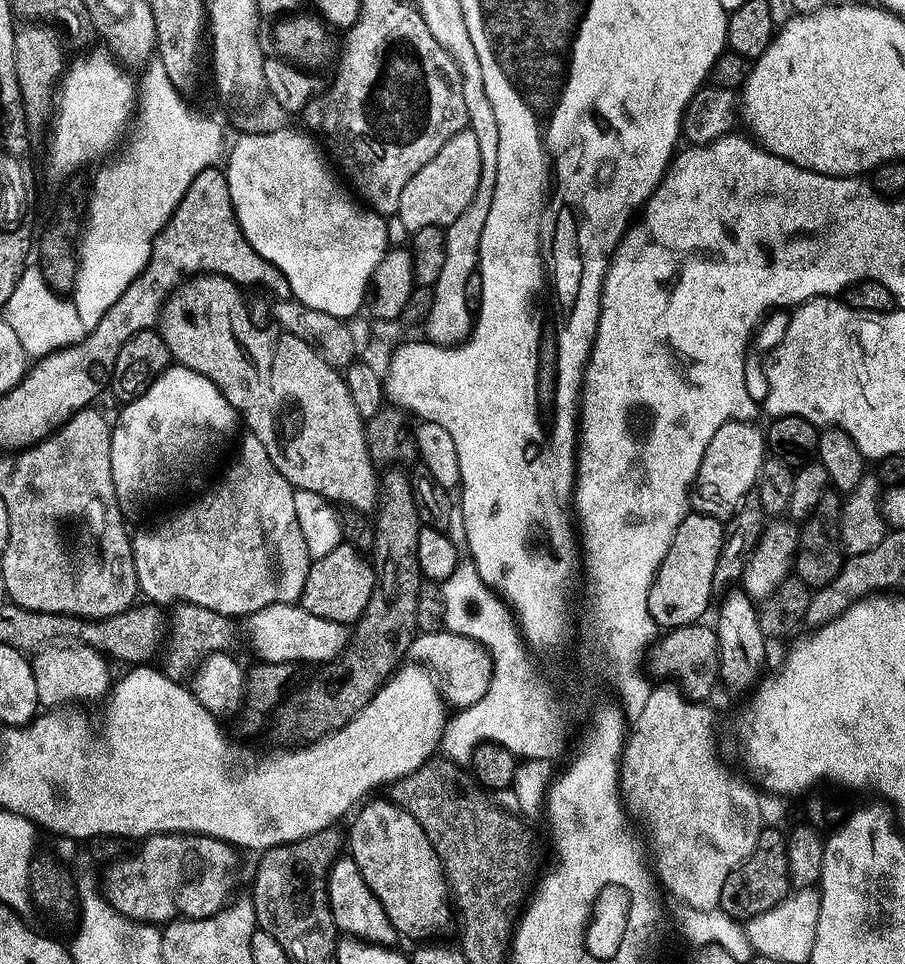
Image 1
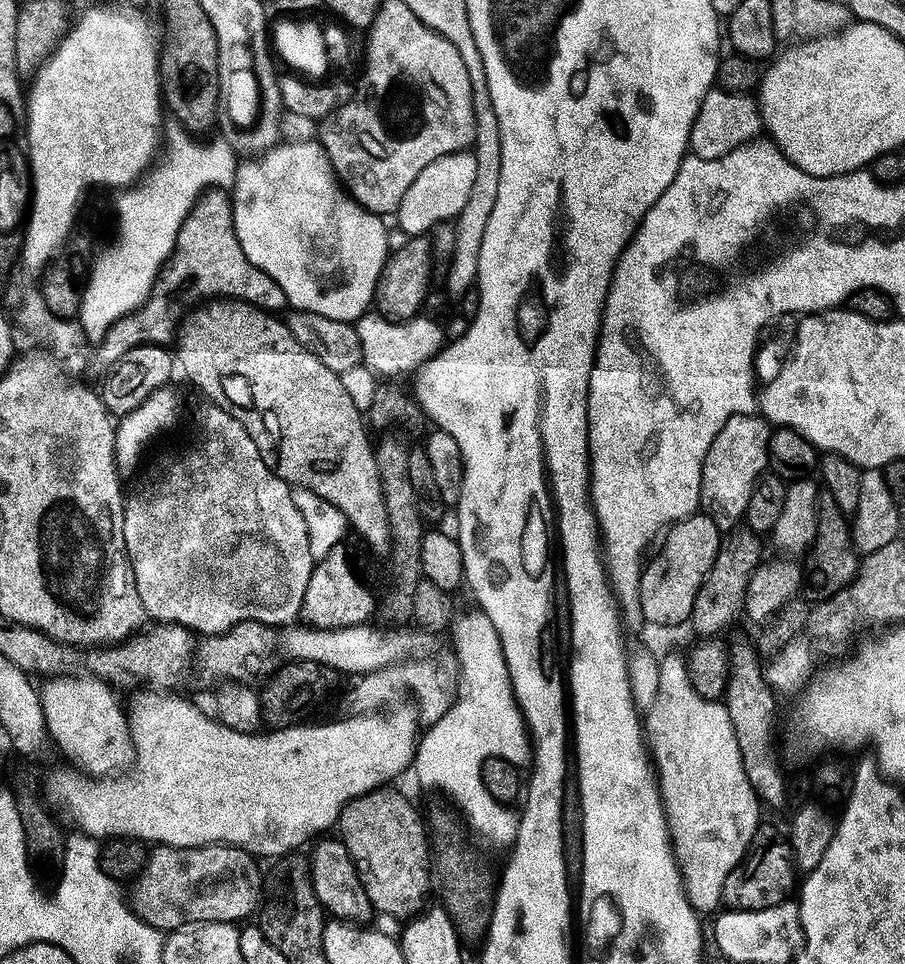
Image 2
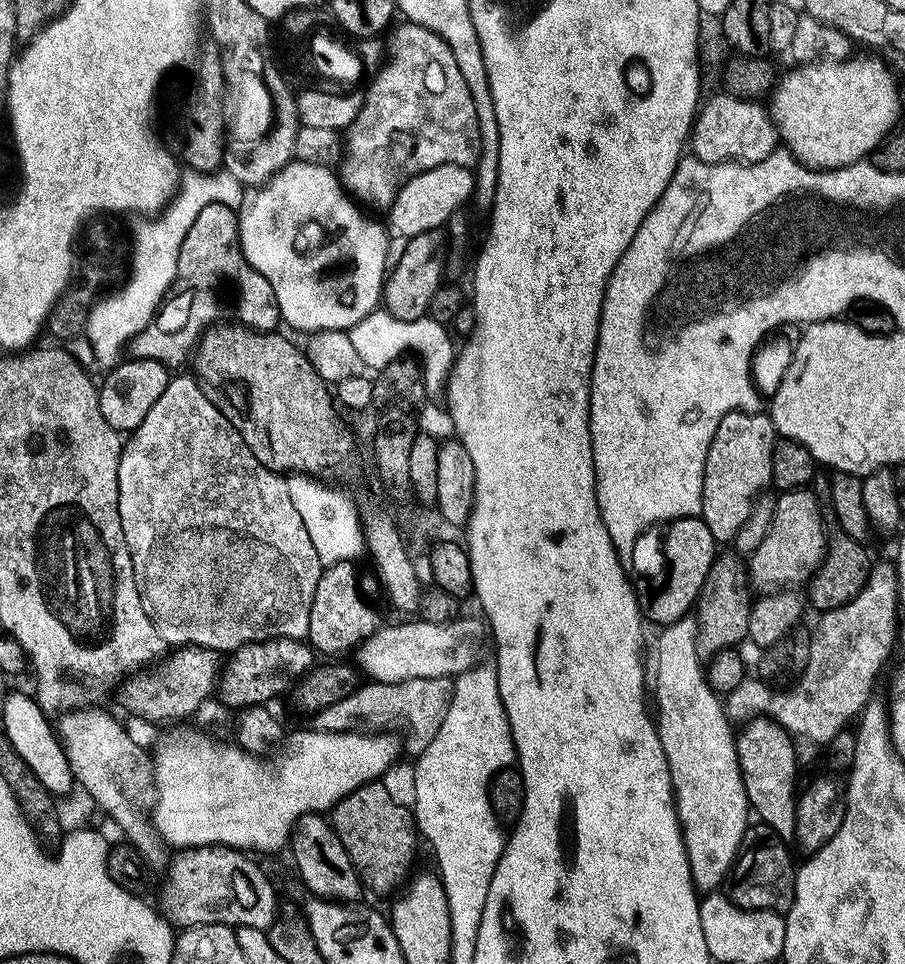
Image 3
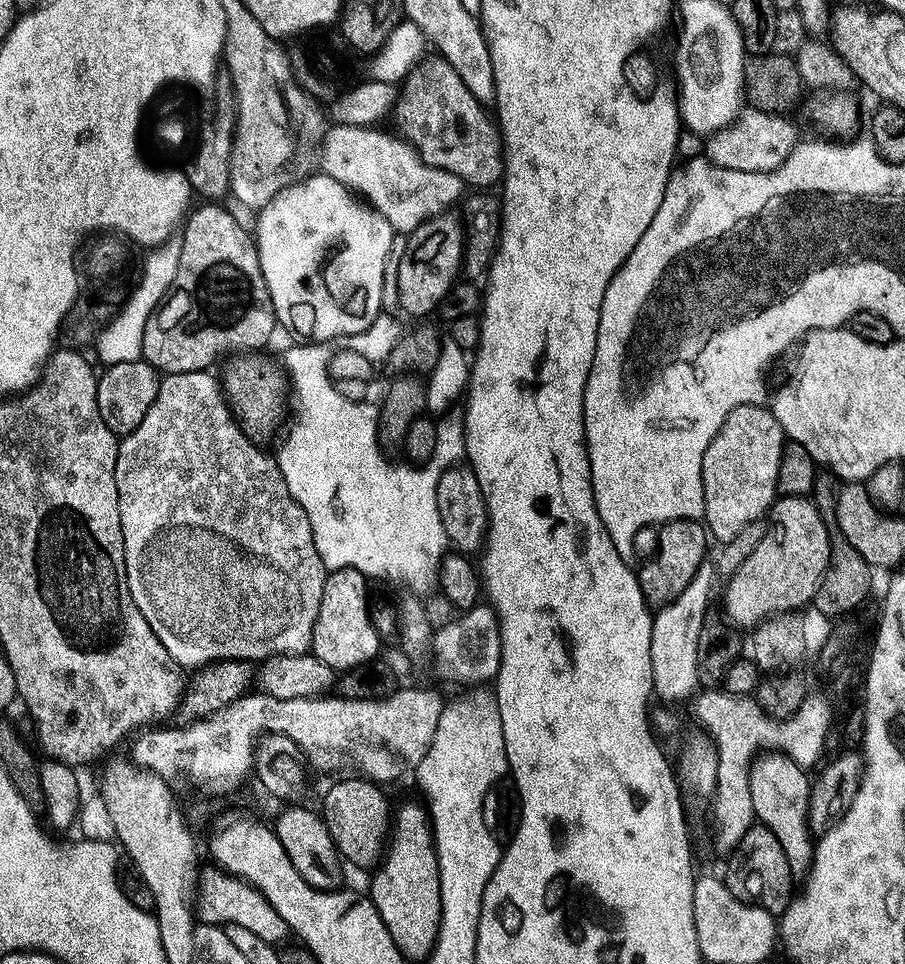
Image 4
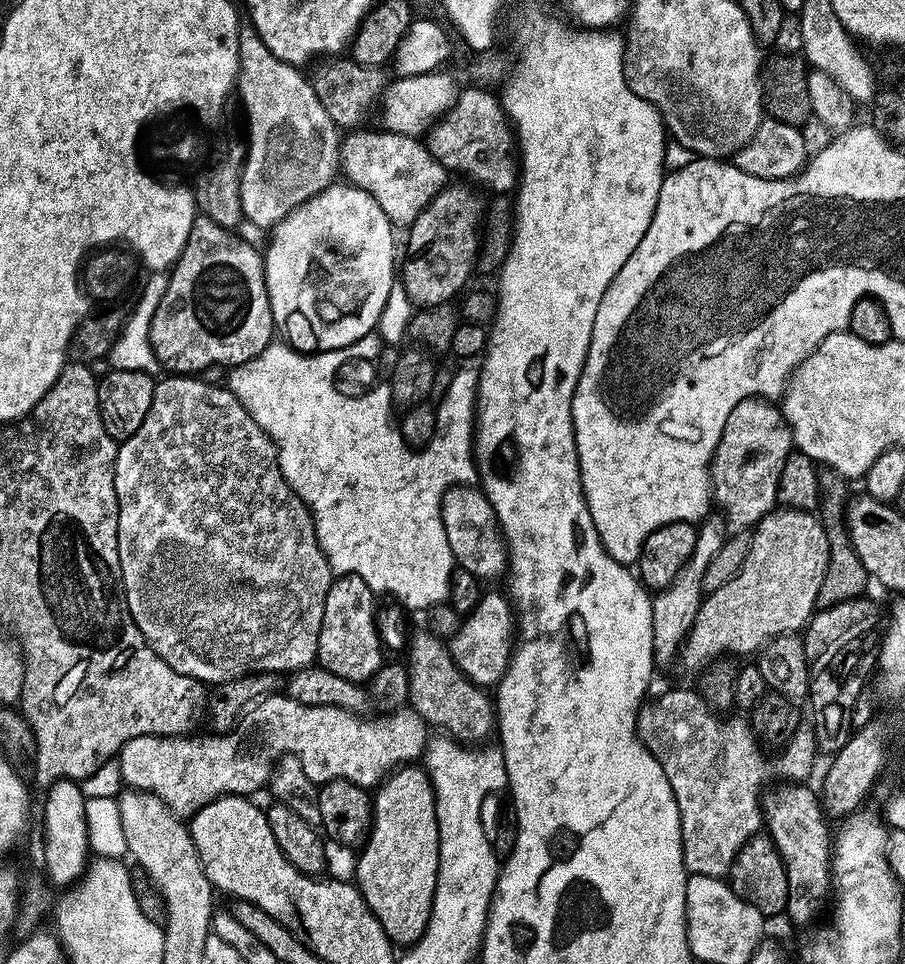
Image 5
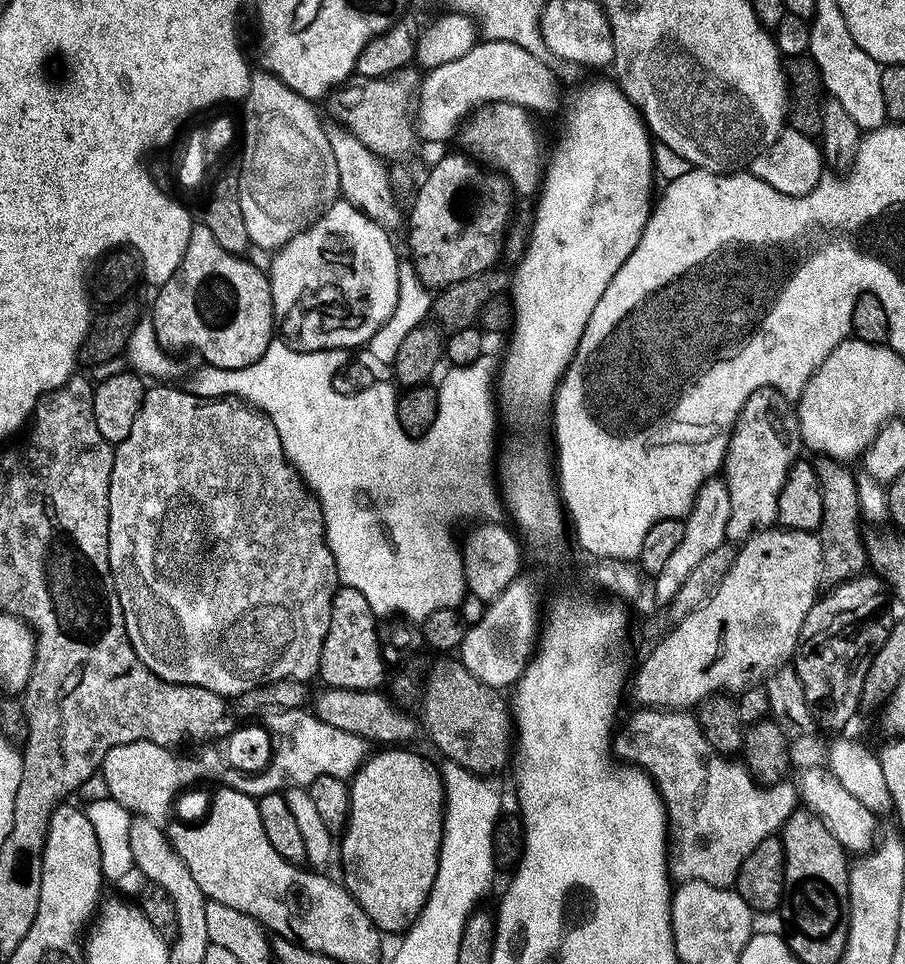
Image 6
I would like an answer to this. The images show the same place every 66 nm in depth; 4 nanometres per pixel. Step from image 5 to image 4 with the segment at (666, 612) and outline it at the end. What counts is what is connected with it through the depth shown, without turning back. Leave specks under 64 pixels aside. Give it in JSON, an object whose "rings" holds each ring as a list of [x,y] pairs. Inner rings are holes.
{"rings":[[[705,562],[694,574],[693,580],[673,601],[661,607],[652,618],[650,638],[650,666],[652,667],[652,687],[657,697],[664,700],[684,700],[697,695],[698,646],[705,635],[704,619],[708,616],[708,603],[712,600],[712,580],[714,568]]]}

